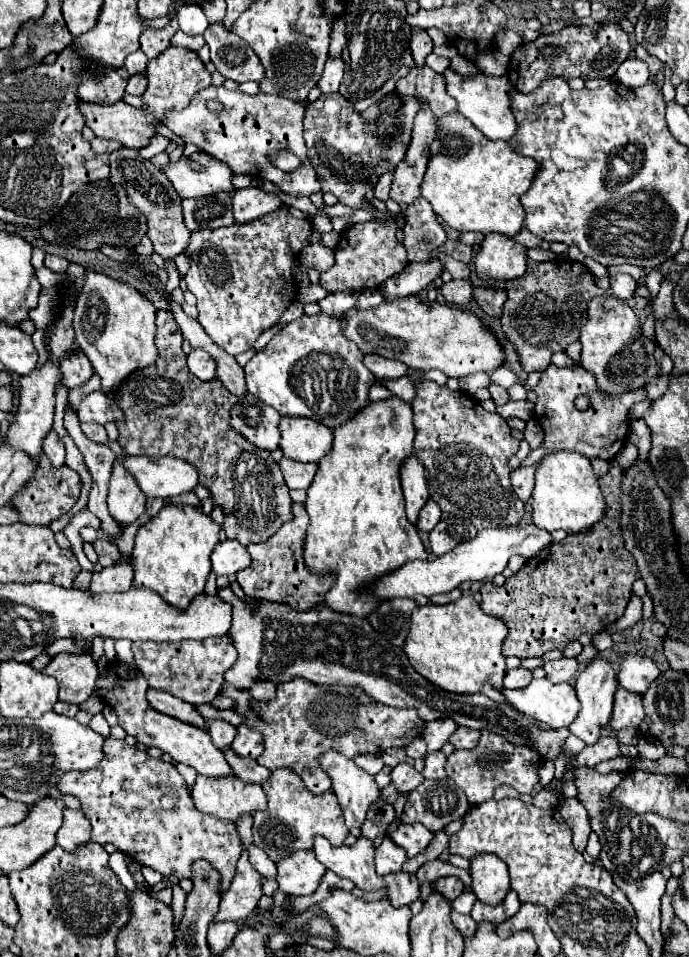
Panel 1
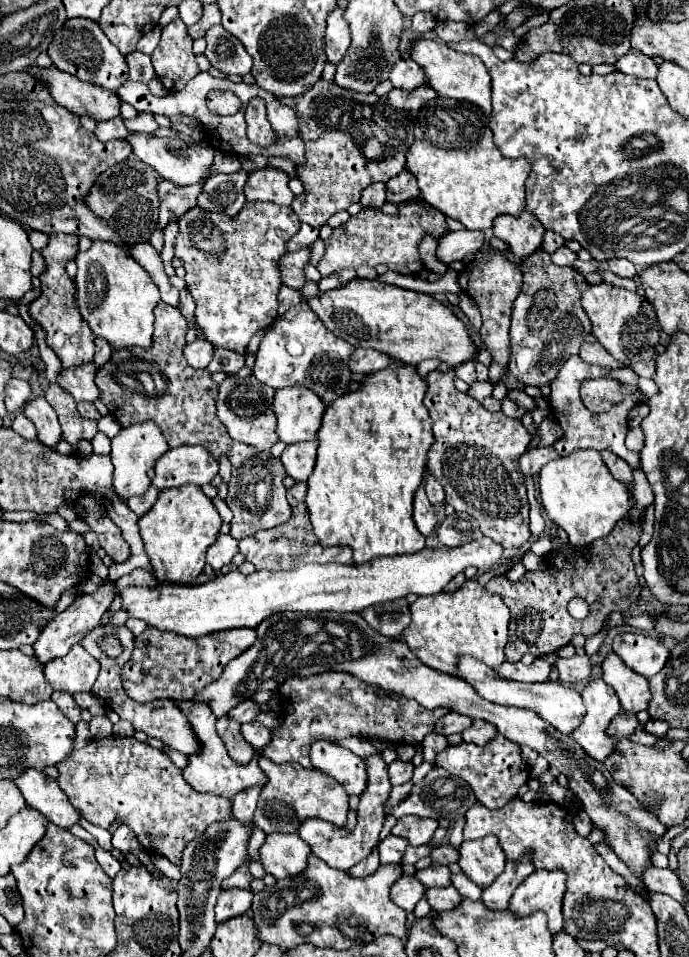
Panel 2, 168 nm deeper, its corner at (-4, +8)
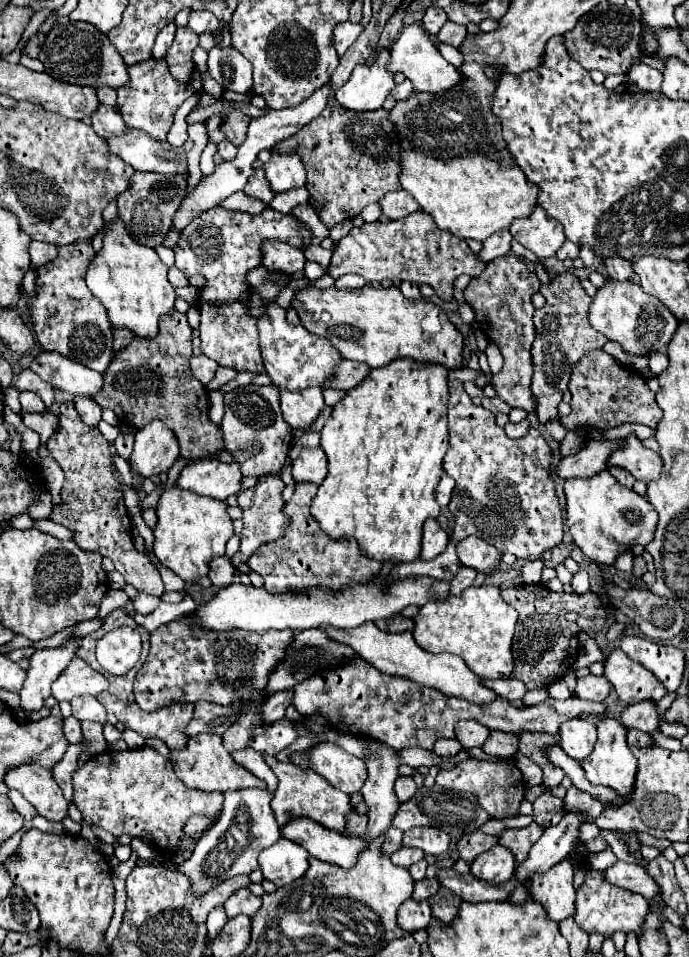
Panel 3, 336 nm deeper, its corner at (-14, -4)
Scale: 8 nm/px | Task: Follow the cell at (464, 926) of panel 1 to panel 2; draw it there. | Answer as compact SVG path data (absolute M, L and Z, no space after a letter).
M448 886L448 888L430 888L430 890L426 890L426 898L428 898L430 906L434 910L438 910L438 912L458 908L458 904L462 902L462 896L458 894L458 890L454 886Z

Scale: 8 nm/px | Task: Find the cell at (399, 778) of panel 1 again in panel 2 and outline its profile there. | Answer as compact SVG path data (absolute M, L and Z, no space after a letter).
M394 760L388 766L388 774L390 774L390 782L392 784L404 784L412 778L414 772L414 764L412 762L404 762L404 760Z

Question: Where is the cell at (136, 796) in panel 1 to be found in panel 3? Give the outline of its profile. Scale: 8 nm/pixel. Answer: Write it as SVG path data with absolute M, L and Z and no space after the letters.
M142 746L138 750L114 752L106 750L94 754L82 768L72 776L74 798L72 802L82 812L88 824L98 824L112 836L130 834L132 838L142 838L150 842L162 854L174 854L184 848L194 848L196 840L202 836L188 836L184 824L192 814L220 816L222 794L202 792L188 788L172 770L170 760L160 756L154 748Z

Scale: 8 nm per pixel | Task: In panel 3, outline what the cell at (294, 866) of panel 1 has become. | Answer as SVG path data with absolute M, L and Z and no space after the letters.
M278 838L278 842L260 852L258 864L266 880L276 886L286 886L308 870L308 858L310 854L302 846L286 838Z

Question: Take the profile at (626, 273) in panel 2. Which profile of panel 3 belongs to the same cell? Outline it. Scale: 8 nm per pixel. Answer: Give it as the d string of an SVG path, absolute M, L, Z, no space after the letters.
M604 258L604 266L606 266L606 272L610 278L614 280L630 280L632 278L632 266L630 262L626 262L624 258Z

